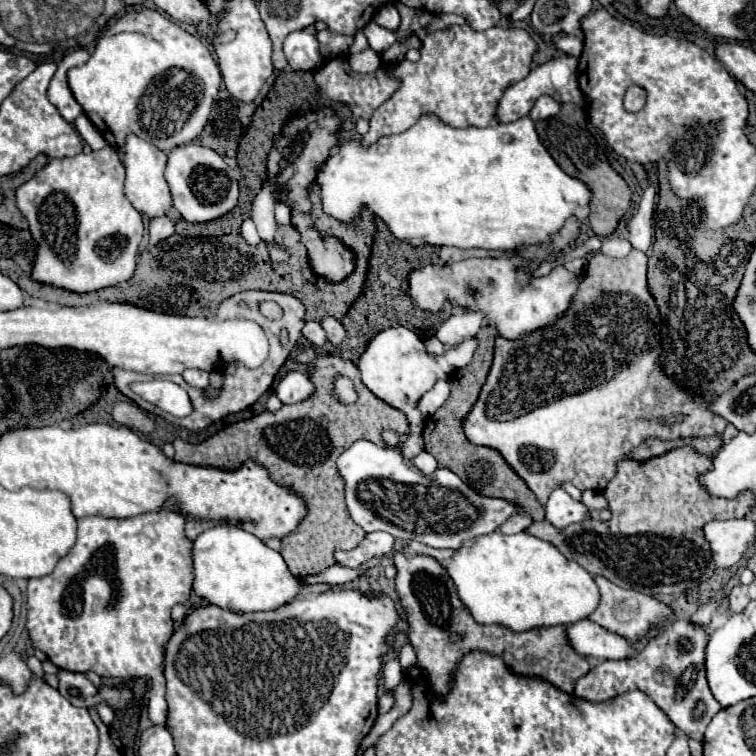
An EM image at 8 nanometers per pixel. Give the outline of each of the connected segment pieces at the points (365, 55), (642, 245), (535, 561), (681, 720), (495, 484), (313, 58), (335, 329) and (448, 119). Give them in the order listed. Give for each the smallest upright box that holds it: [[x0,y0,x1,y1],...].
[[349,49,381,73],[627,165,655,251],[445,531,599,631],[575,619,721,741],[425,327,545,521],[283,31,321,71],[321,317,345,345],[361,25,537,147]]

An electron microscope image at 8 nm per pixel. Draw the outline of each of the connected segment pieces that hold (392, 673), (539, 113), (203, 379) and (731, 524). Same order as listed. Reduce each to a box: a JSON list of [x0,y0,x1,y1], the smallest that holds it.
[[383,659,401,693],[529,95,561,121],[183,369,209,391],[703,519,755,567]]

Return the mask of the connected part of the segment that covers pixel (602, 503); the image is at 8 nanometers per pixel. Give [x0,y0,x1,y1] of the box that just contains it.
[582,490,609,519]

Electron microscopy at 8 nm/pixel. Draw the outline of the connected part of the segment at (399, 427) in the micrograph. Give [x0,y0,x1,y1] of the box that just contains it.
[175,347,409,577]

